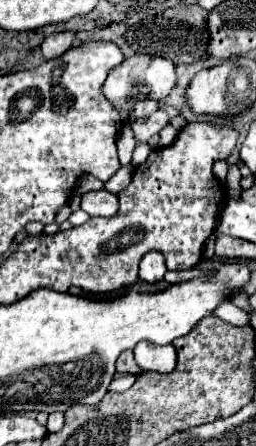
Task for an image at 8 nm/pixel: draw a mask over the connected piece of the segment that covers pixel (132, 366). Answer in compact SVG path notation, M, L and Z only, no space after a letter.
M126 350L119 356L119 360L117 360L117 372L119 374L133 374L133 376L141 374L141 370L139 370L139 366L135 362L133 350Z

